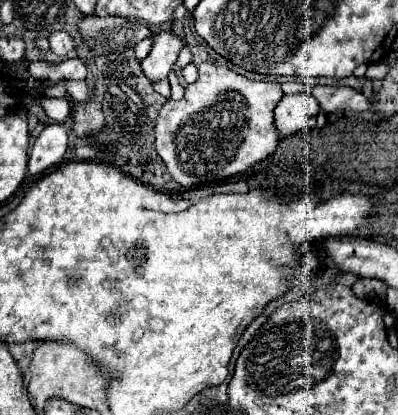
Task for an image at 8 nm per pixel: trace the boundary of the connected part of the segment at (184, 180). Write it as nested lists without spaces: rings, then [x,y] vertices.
[[[214,63],[198,65],[198,79],[184,89],[184,97],[178,101],[166,101],[156,121],[156,153],[168,167],[168,173],[182,187],[198,187],[214,183],[216,179],[236,177],[250,165],[266,159],[278,145],[278,131],[274,127],[274,107],[282,99],[280,83],[252,81],[244,75],[234,73],[228,67]]]

